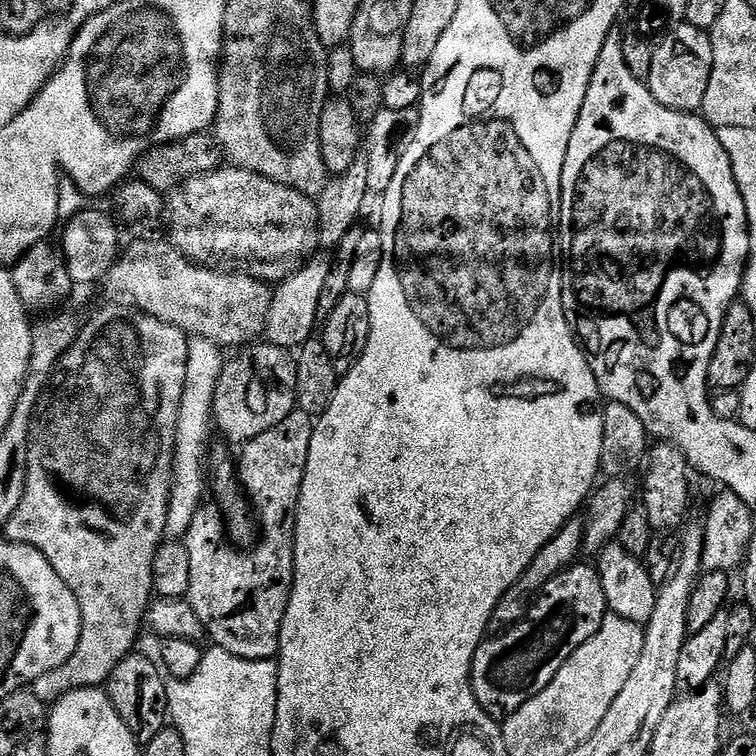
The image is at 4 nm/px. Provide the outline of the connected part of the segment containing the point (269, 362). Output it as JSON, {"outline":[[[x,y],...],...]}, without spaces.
{"outline":[[[264,342],[259,346],[248,346],[237,360],[228,360],[224,373],[216,387],[218,393],[218,418],[214,424],[222,424],[226,430],[226,438],[237,446],[266,434],[268,430],[282,423],[297,407],[296,403],[296,364],[288,361],[289,353],[282,348],[273,348]]]}

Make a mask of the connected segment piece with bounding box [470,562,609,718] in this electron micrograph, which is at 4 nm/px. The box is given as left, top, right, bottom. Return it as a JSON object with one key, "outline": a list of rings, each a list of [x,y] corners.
{"outline":[[[584,562],[577,563],[562,574],[558,574],[537,596],[540,597],[534,600],[519,624],[506,632],[485,639],[474,654],[470,687],[472,696],[480,705],[480,711],[485,717],[487,715],[500,716],[499,718],[513,716],[523,704],[542,694],[542,690],[546,690],[546,686],[554,682],[558,670],[562,670],[562,666],[574,652],[594,638],[594,634],[598,634],[604,617],[609,615],[608,603],[600,582],[600,573],[595,567],[587,568]]]}

